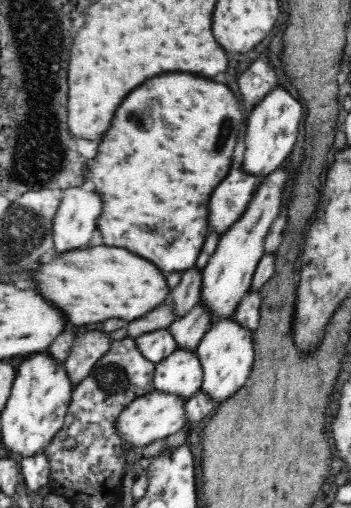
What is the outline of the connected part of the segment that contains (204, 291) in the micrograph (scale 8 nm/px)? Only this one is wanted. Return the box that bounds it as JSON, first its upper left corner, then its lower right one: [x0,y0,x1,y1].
[198,165,289,325]

